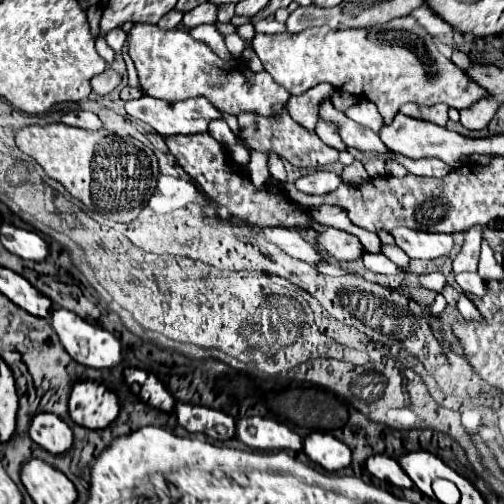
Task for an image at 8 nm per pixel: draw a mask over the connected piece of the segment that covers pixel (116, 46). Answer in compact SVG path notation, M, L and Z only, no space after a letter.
M122 28L110 30L110 32L104 36L104 40L108 42L108 46L110 46L118 56L122 54L122 46L124 46L124 42L126 42L126 34L124 34Z

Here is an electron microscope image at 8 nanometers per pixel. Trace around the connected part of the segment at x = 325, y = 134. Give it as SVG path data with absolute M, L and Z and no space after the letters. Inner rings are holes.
M319 119L316 125L316 134L320 136L320 140L324 144L328 144L328 146L332 146L336 150L346 150L346 144L338 136L338 127L336 124L330 124L330 122Z

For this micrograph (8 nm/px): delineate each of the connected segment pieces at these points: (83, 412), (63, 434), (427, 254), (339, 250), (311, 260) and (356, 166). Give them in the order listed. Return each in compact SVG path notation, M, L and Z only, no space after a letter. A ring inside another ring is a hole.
M78 380L72 384L68 398L70 418L86 428L106 428L118 416L118 398L104 384Z
M48 412L34 414L30 418L28 434L38 446L42 446L52 454L62 454L72 446L72 430L56 414L48 414Z
M396 228L392 236L396 238L396 244L410 258L434 260L434 258L448 256L454 248L454 238L450 234L430 234L430 232L410 230L410 228Z
M338 228L320 230L316 244L320 250L324 250L328 256L332 256L340 262L352 262L364 254L360 240L344 230L338 230Z
M276 226L276 228L258 228L258 232L262 232L262 236L268 242L276 244L280 250L284 250L286 254L290 254L298 260L304 260L308 264L316 264L322 260L318 248L314 244L302 240L296 230L286 230L286 228Z
M355 160L351 165L346 166L344 172L342 172L342 180L344 180L344 183L350 184L351 186L359 186L369 179L370 177L368 176L364 166L357 160Z

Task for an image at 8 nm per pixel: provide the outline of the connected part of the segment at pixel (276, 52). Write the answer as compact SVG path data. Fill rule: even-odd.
M412 16L396 18L374 30L330 30L328 26L320 26L298 34L256 34L252 46L264 70L290 94L302 94L320 82L328 82L338 90L378 104L386 124L392 122L398 108L406 102L428 106L442 102L462 110L488 94L436 50L432 36ZM352 34L358 34L354 42Z

